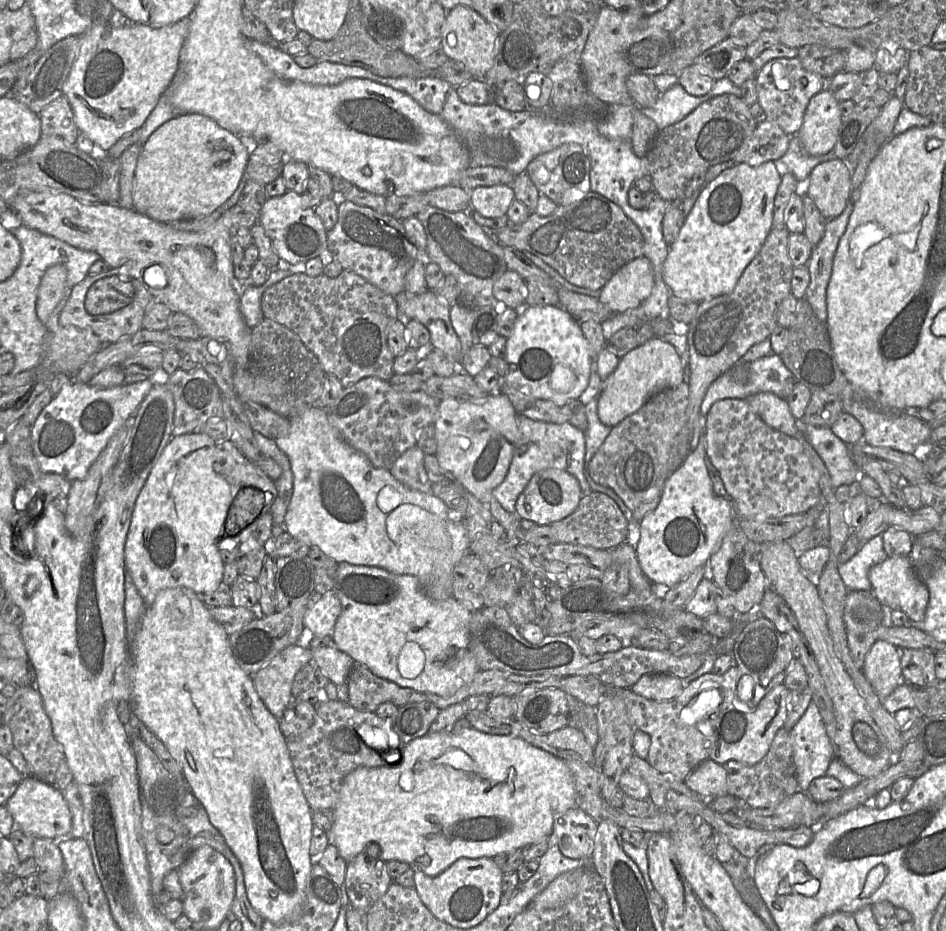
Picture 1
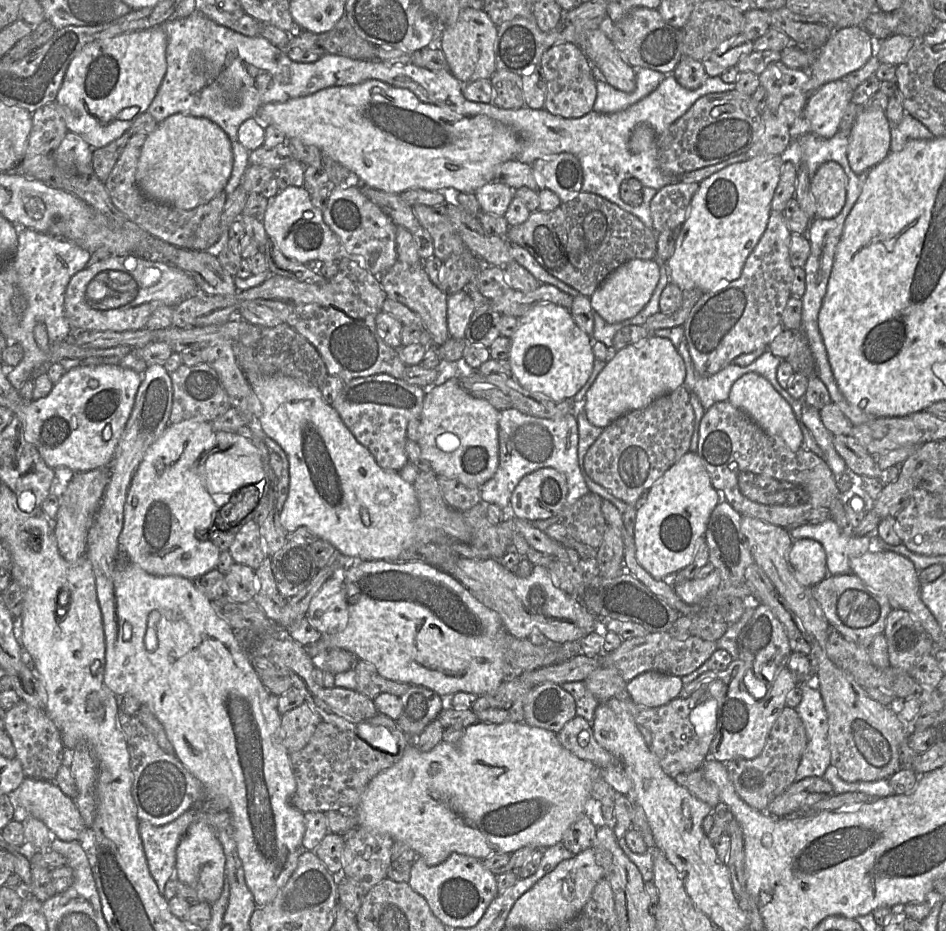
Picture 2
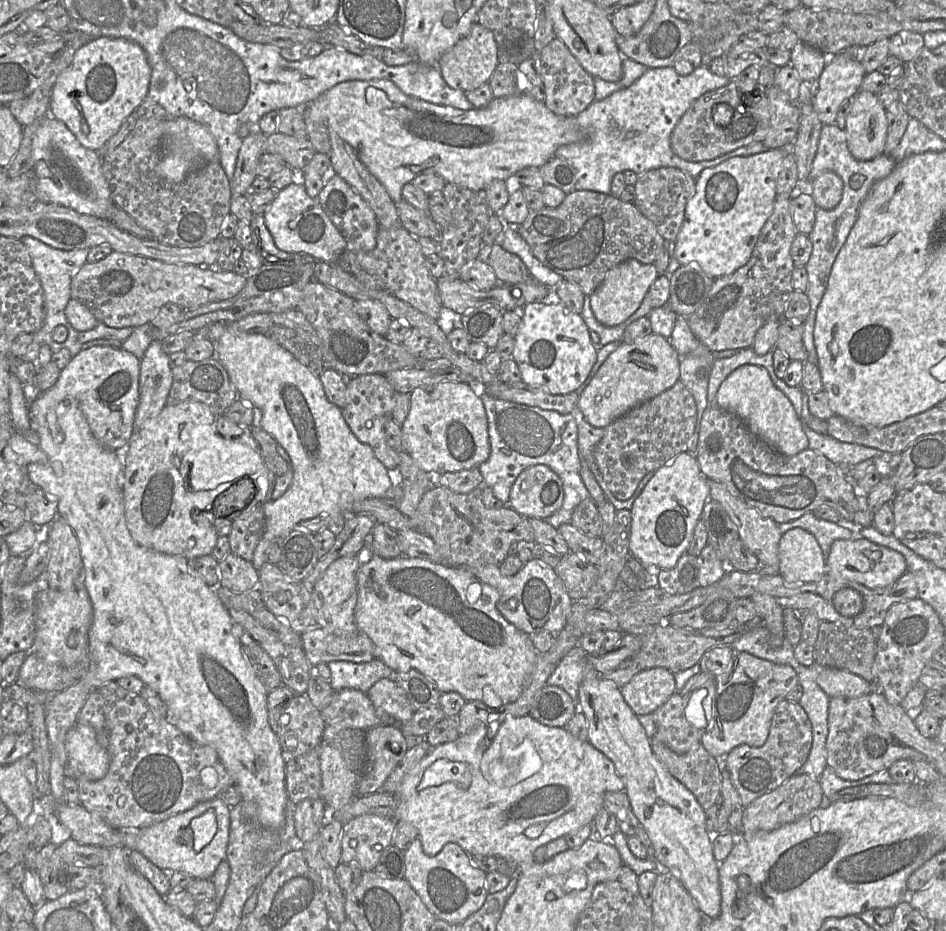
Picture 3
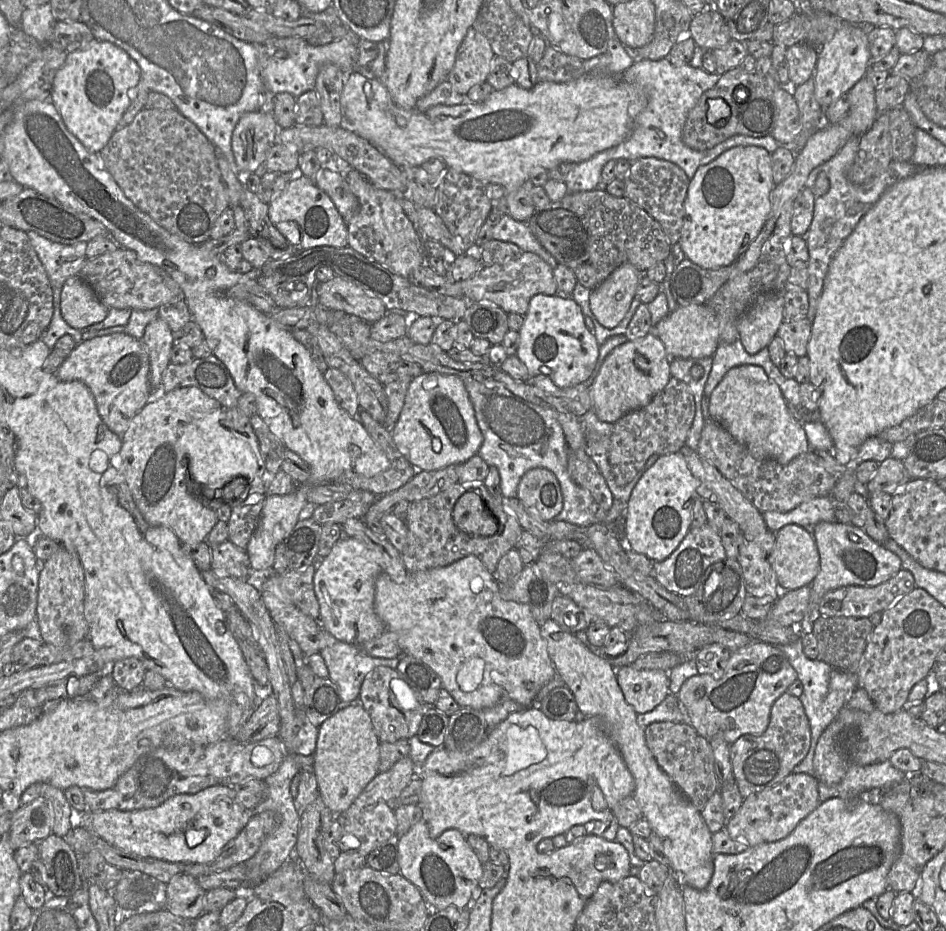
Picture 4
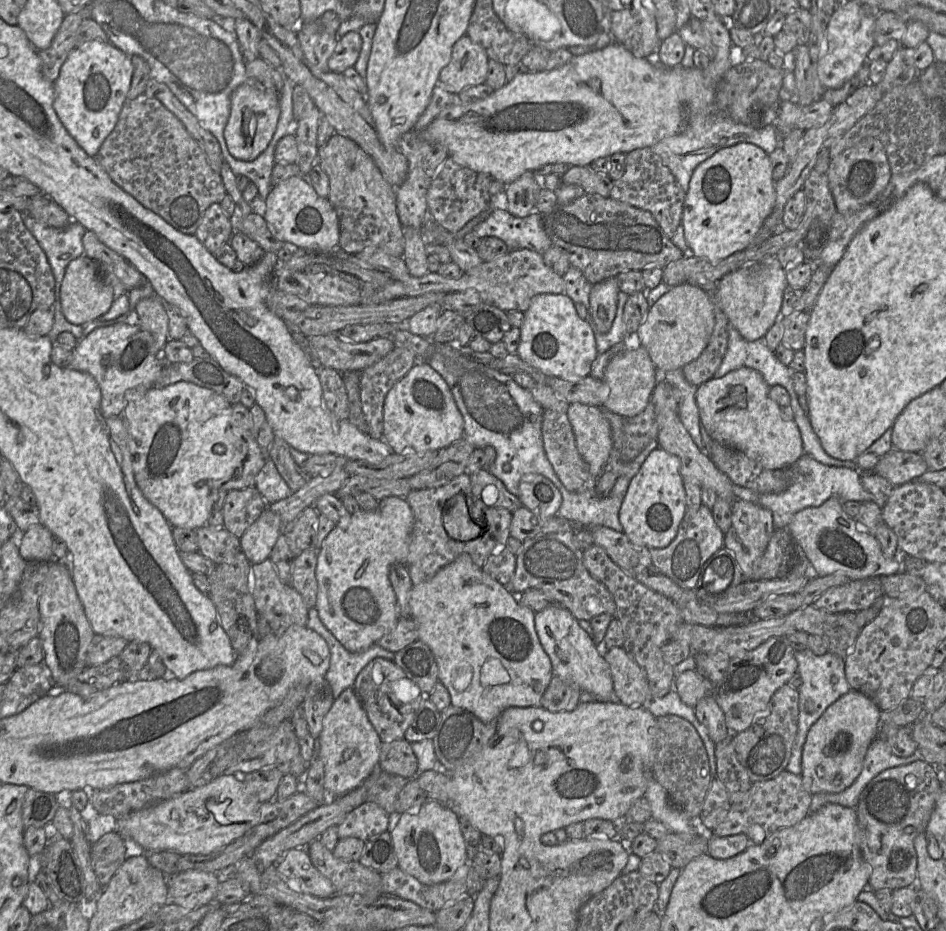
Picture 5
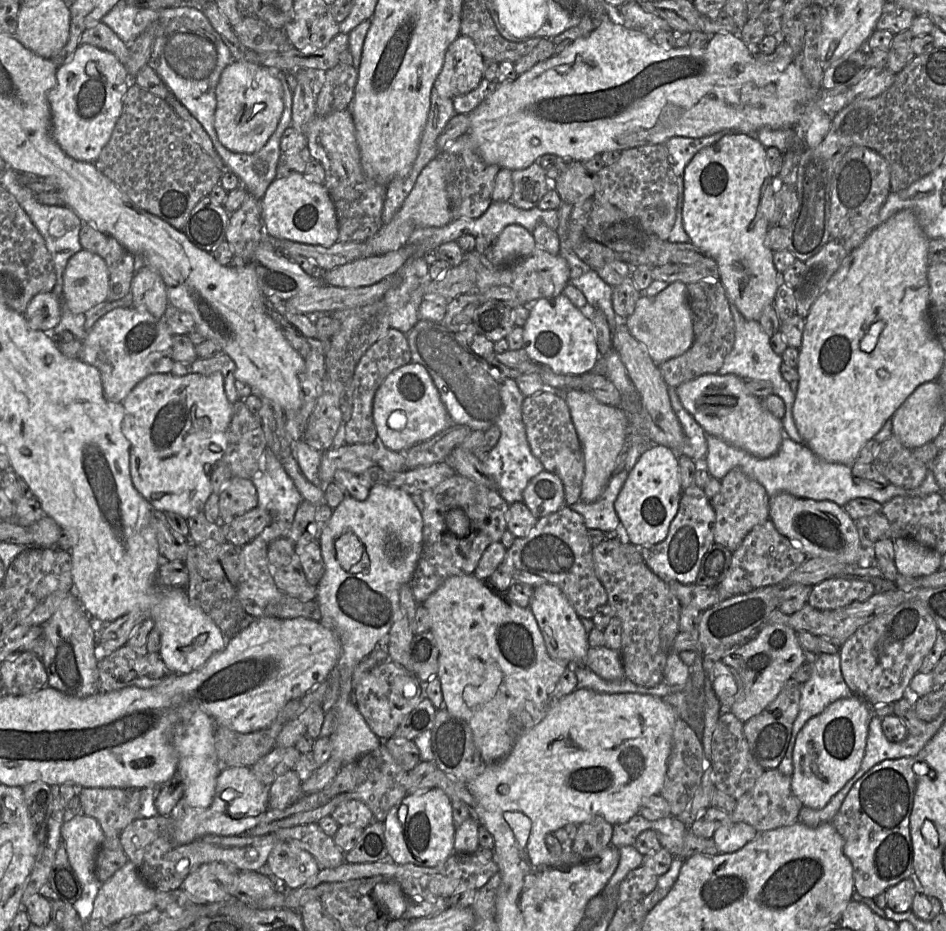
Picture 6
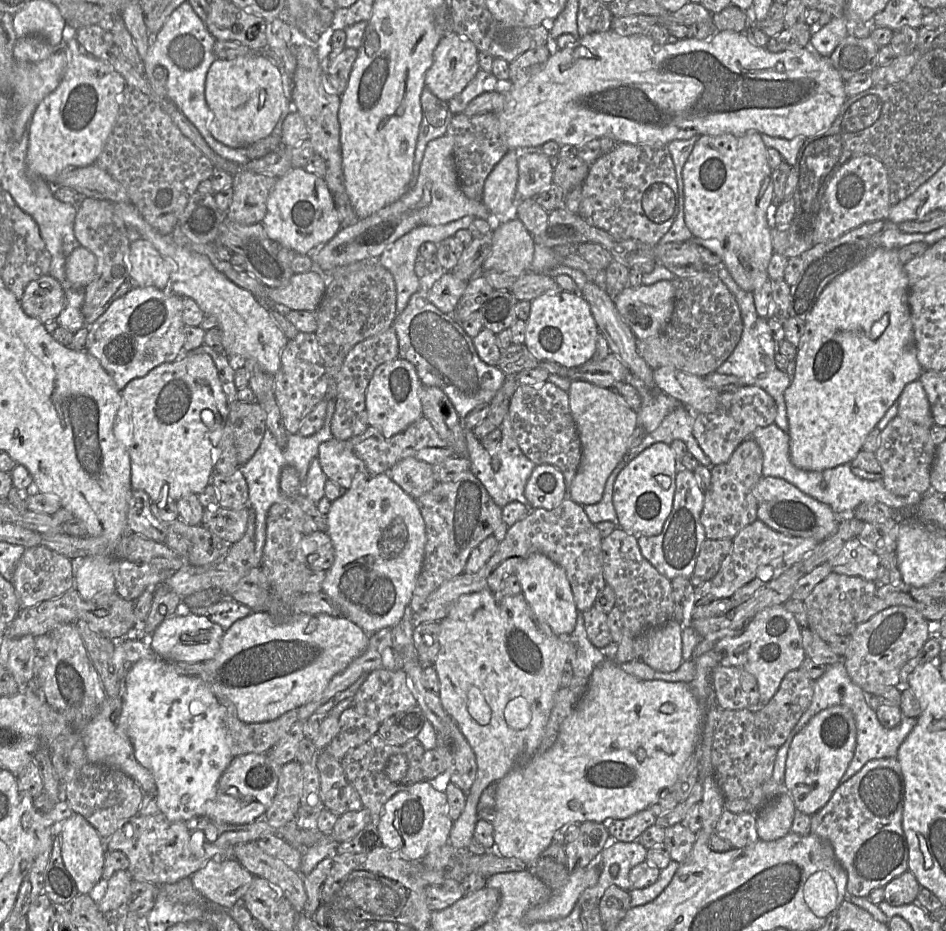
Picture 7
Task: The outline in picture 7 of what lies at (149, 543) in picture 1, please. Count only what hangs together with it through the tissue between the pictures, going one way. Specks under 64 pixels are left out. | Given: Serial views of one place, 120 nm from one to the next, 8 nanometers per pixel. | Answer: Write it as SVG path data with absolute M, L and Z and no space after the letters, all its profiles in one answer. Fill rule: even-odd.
M186 353L173 362L163 363L153 368L147 375L131 380L120 393L121 404L115 417L113 431L115 437L119 441L121 441L128 449L131 466L130 482L132 489L145 492L152 502L158 502L161 499L165 500L167 498L168 500L173 500L176 503L177 500L187 494L198 495L205 489L208 484L211 483L211 478L214 473L214 464L218 458L218 445L220 443L223 428L227 420L228 423L232 426L234 434L234 445L236 448L239 467L241 465L244 465L252 458L256 450L259 448L263 435L267 430L266 413L260 404L258 404L257 402L242 403L239 401L229 403L225 393L223 392L217 368L212 358L206 353ZM205 409L212 411L214 414L214 425L212 427L207 427L201 420L201 412Z

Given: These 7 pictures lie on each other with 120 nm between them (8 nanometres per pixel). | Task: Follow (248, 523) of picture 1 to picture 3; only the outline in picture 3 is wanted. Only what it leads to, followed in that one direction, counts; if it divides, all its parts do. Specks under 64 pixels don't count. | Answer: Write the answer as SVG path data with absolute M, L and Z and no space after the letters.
M242 477L220 493L213 502L215 517L229 518L231 521L244 510L255 496L255 485L250 478Z

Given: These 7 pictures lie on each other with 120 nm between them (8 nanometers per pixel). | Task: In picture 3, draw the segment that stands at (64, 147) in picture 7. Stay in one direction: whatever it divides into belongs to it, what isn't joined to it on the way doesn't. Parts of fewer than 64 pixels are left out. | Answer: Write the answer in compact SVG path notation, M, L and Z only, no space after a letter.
M95 38L80 47L71 63L58 75L51 91L49 114L62 121L82 146L99 151L117 133L123 121L143 103L150 79L151 67L139 44L124 38Z

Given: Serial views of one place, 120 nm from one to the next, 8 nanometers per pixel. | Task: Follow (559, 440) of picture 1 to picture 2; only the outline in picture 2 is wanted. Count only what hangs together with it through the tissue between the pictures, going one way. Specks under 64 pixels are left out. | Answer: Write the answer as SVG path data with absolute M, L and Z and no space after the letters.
M510 408L500 411L498 423L499 463L494 475L480 487L480 497L488 504L496 504L504 509L510 504L511 495L519 481L527 474L541 468L554 468L562 473L568 486L565 504L556 515L530 521L533 526L545 531L549 526L559 523L563 513L579 498L590 492L578 464L578 425L573 414L556 419L529 416Z

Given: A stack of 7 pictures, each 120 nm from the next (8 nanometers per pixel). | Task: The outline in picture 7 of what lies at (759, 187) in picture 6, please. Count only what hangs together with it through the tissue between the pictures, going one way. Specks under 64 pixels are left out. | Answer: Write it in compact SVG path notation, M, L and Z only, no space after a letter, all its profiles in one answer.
M748 133L742 135L736 134L722 134L716 136L701 136L695 144L682 171L684 183L684 208L685 208L685 222L694 237L701 239L718 240L723 249L723 256L721 257L725 267L728 269L734 281L745 291L753 293L753 291L763 285L768 279L768 267L771 258L774 254L774 249L771 240L771 228L768 225L767 209L773 199L773 169L768 162L767 147L762 139L761 133Z

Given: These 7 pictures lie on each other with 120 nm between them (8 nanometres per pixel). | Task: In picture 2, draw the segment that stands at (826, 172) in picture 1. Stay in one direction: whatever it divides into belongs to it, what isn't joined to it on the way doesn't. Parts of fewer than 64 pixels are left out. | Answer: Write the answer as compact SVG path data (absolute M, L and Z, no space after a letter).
M834 161L822 164L811 179L810 191L819 218L832 219L843 209L847 197L847 175Z

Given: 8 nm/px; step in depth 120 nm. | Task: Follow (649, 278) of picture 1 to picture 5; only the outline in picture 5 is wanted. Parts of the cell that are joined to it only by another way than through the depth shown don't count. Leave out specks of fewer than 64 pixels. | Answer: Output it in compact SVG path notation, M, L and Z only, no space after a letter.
M616 277L594 284L589 296L589 309L597 330L605 334L613 324L617 312L619 287Z

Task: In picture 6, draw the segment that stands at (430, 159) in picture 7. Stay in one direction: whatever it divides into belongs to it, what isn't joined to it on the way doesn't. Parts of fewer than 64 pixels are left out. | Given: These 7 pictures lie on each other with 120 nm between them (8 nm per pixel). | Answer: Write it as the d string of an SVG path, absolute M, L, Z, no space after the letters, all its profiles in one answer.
M439 152L437 157L432 159L421 171L412 191L392 220L384 224L377 234L367 239L364 243L373 249L373 255L384 255L403 247L416 229L443 227L452 221L453 216Z

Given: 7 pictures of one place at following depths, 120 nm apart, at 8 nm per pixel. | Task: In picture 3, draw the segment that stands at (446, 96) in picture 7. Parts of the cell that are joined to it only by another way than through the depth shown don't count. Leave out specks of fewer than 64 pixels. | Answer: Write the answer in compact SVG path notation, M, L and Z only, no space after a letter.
M475 22L468 35L442 55L437 67L448 86L466 92L489 82L498 63L498 46L493 32Z

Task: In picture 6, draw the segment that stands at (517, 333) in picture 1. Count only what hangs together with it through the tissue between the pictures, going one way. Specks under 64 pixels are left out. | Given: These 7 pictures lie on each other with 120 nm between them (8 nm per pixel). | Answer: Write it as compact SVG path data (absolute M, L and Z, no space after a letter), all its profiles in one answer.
M564 294L532 303L523 330L523 349L527 355L558 374L583 375L592 371L599 357L603 356L597 349L592 322Z

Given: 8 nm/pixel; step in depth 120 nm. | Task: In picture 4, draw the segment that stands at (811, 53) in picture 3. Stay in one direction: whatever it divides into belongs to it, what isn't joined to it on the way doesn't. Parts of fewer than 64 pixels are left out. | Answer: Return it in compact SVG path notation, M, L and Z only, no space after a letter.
M809 43L792 45L786 50L790 81L800 85L813 78L819 51Z

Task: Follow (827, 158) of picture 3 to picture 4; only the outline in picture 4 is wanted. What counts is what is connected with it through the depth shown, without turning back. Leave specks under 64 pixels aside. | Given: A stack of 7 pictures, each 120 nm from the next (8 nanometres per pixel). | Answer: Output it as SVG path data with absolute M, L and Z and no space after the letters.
M852 136L851 138L849 138L848 141L845 143L845 145L832 158L830 158L825 163L819 165L818 167L814 168L812 170L812 172L810 173L810 175L808 177L808 180L807 180L807 187L811 188L812 190L813 190L813 187L814 187L814 179L816 179L816 177L818 176L818 174L820 172L825 172L826 175L828 176L829 182L830 182L829 191L825 195L823 195L823 196L816 197L815 206L814 206L813 220L812 220L812 223L810 225L810 228L809 228L807 234L805 235L805 239L806 239L807 246L808 246L808 251L809 251L809 260L808 260L808 263L807 263L808 271L809 271L809 281L808 281L808 289L807 289L808 299L809 299L809 309L808 309L808 313L807 313L807 316L806 317L809 319L809 321L811 323L813 323L813 321L815 319L818 302L819 302L821 293L823 291L824 280L825 280L825 277L826 277L826 275L828 273L829 265L830 265L832 259L834 258L835 254L839 250L839 248L842 246L842 244L844 243L844 241L846 240L846 238L853 232L854 228L857 226L857 224L859 223L859 221L861 220L861 218L876 204L876 202L880 199L880 197L882 196L882 194L884 193L884 191L889 186L891 186L893 183L895 183L895 182L897 182L899 180L903 180L903 179L906 179L906 178L912 176L913 174L915 174L916 172L918 172L920 170L920 168L929 168L929 167L917 167L913 163L911 163L911 161L909 161L909 162L908 161L907 162L896 162L896 161L892 161L889 164L887 170L884 173L880 174L879 176L873 177L871 180L869 180L866 183L861 184L861 185L853 184L848 179L848 171L849 171L850 167L852 166L855 158L856 158L856 154L857 154L857 151L858 151L858 146L859 146L859 141L860 141L860 138L857 137L857 136Z

